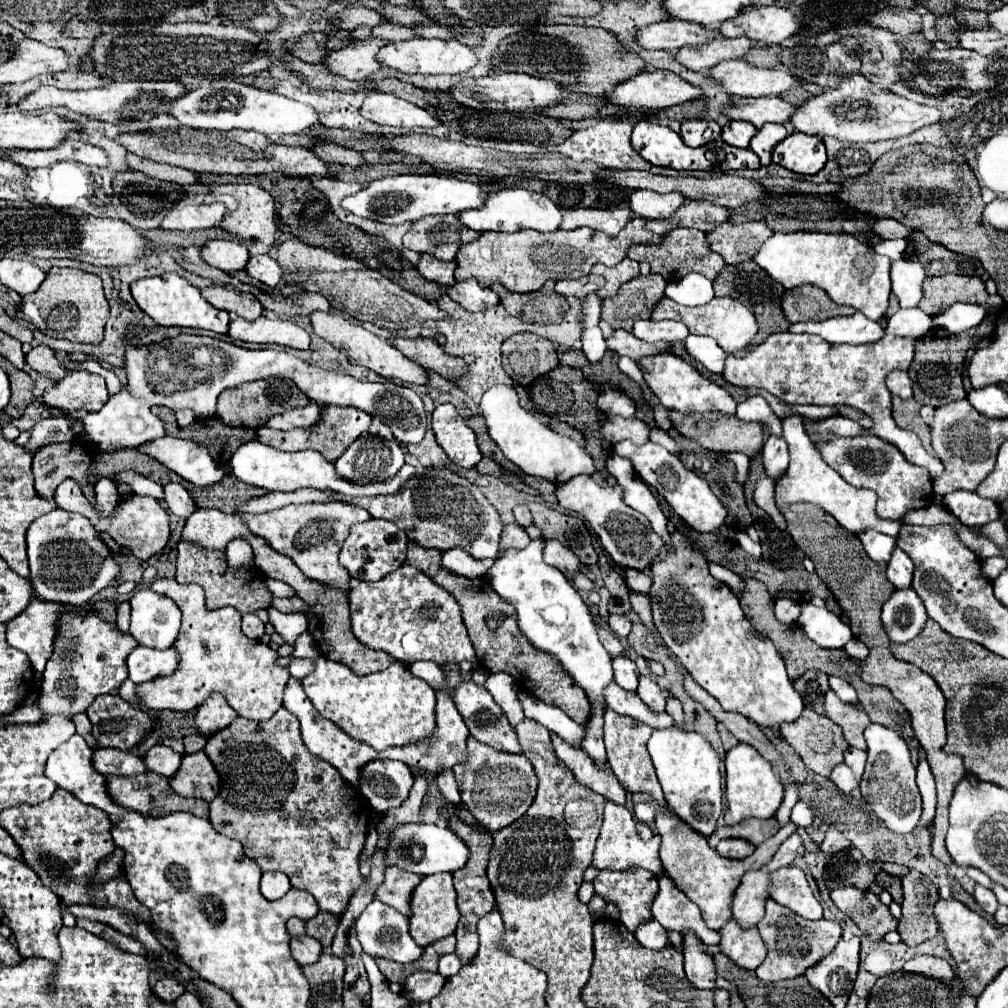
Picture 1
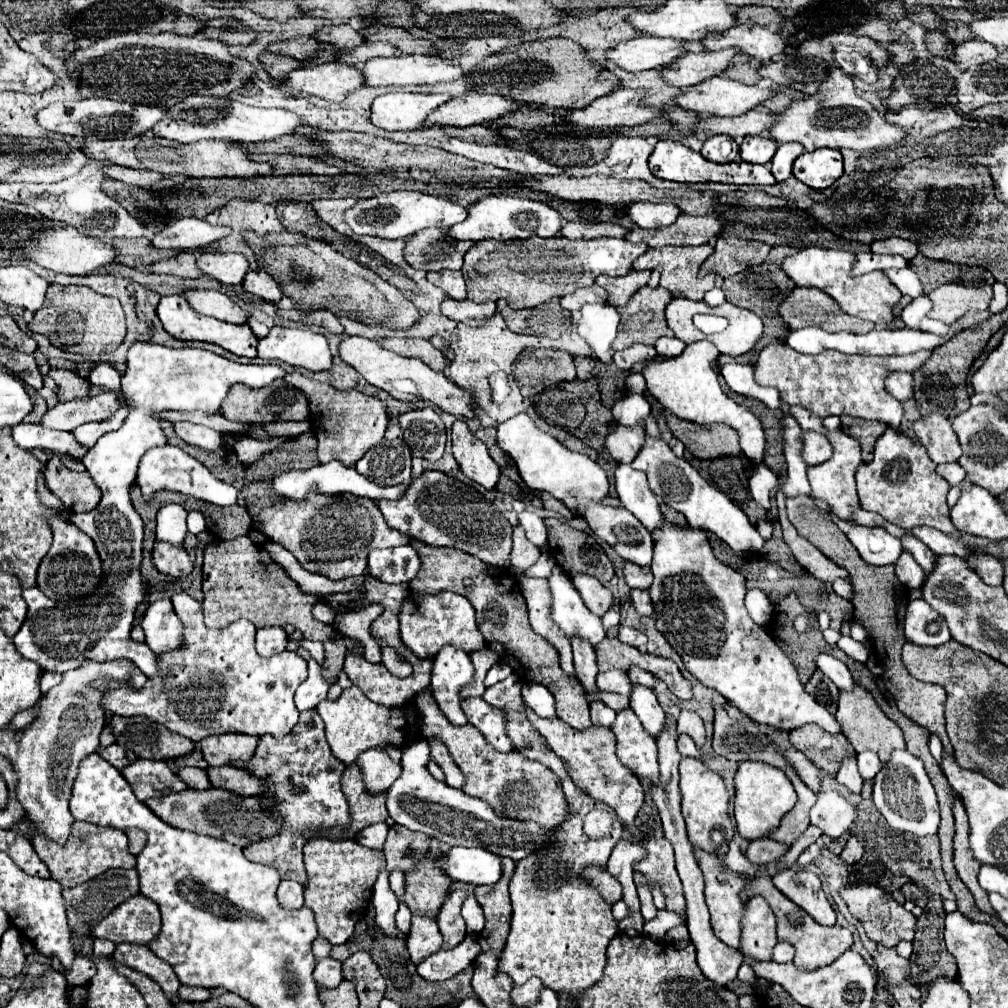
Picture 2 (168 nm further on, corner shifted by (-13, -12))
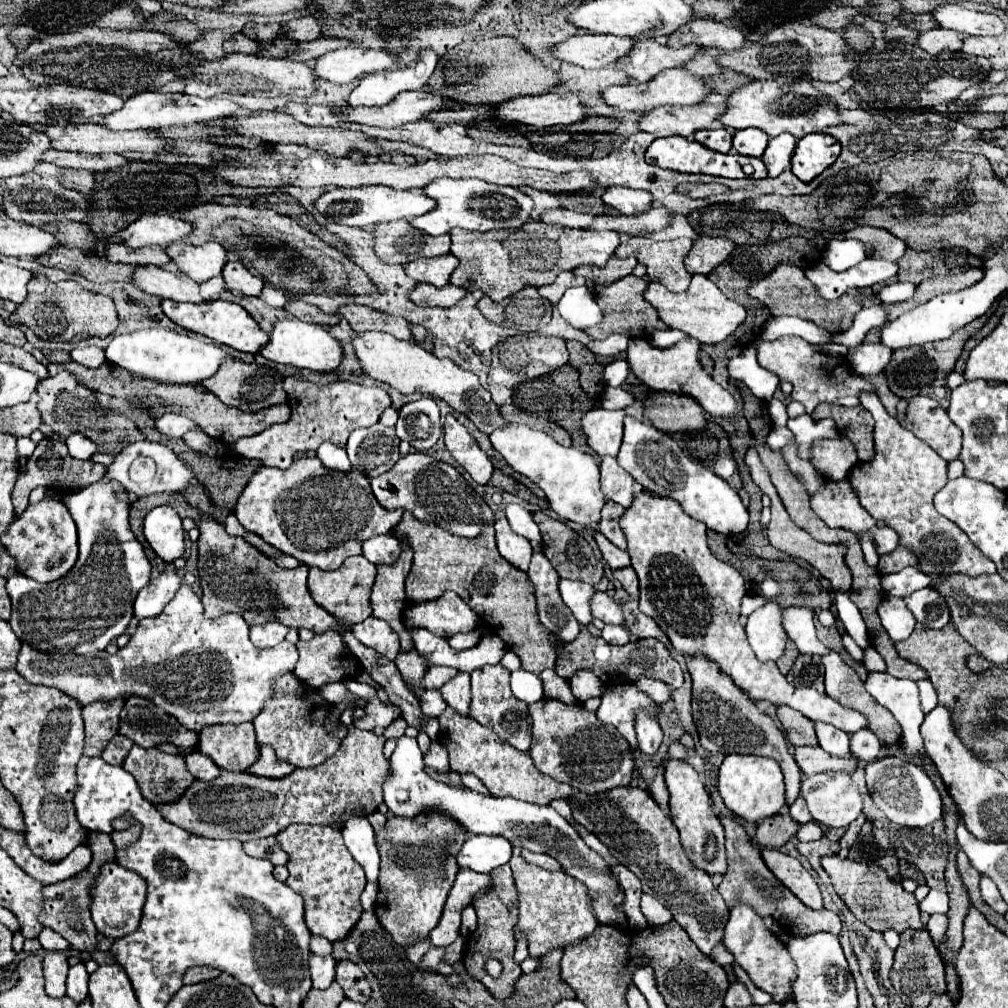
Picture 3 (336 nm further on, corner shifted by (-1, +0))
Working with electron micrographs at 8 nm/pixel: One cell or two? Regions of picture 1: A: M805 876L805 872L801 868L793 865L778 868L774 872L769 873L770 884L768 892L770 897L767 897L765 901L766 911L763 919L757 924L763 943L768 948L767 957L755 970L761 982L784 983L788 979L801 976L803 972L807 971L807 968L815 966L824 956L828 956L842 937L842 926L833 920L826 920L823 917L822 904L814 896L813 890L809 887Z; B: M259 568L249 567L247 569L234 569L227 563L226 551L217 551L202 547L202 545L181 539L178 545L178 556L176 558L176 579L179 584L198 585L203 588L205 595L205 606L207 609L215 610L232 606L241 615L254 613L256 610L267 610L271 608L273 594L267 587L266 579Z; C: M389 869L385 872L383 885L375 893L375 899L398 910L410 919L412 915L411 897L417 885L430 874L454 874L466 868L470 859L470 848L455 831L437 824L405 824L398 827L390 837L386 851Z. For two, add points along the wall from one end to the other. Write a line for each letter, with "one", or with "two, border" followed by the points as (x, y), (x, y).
A: two, border (770, 897), (809, 919), (823, 918)
B: one
C: two, border (390, 866), (395, 865), (408, 871), (421, 873), (424, 876)

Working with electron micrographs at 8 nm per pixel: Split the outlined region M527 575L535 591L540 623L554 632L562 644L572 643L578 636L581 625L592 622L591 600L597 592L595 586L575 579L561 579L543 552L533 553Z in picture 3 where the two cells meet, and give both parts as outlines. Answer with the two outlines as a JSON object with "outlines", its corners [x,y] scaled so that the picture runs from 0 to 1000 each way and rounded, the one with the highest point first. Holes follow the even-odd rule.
{"outlines":[[[[539,548],[529,549],[523,570],[531,586],[536,618],[550,627],[558,639],[567,638],[575,627],[576,618],[557,594],[553,584],[557,574],[554,566]]],[[[556,574],[553,584],[560,599],[565,603],[572,617],[583,620],[587,617],[586,595],[592,587],[590,581],[570,574]]]]}

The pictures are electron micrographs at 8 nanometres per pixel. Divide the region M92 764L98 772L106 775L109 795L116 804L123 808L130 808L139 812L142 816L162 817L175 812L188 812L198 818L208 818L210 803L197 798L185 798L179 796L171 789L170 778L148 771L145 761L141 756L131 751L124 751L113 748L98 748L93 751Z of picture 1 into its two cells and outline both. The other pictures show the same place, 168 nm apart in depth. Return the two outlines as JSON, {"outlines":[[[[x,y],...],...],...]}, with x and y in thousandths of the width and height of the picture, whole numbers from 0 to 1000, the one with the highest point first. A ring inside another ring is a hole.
{"outlines":[[[[97,742],[92,745],[91,758],[102,769],[134,770],[146,767],[147,763],[140,750],[130,745],[112,742]]],[[[146,765],[142,769],[134,770],[111,770],[105,769],[108,789],[115,798],[122,802],[129,802],[133,806],[138,806],[141,810],[161,811],[174,806],[187,806],[196,812],[206,812],[208,807],[208,797],[195,792],[184,792],[178,790],[170,783],[169,772],[156,768],[156,766]]]]}

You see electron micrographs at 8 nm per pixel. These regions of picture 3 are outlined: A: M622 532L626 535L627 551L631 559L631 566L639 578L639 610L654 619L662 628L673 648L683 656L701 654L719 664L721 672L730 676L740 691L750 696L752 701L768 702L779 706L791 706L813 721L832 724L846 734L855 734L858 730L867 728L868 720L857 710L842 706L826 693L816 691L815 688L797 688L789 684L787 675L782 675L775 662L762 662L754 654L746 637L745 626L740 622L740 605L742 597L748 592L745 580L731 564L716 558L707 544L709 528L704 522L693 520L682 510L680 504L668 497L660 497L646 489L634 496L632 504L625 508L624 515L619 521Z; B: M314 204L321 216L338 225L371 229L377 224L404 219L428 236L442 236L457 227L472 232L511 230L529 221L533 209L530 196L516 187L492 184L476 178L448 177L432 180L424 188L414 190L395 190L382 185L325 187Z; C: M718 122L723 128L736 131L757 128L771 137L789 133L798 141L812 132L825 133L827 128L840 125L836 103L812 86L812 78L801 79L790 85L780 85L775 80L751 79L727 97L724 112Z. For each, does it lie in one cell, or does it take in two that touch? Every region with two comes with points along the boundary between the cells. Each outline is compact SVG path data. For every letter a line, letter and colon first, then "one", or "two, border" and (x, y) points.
A: one
B: two, border (420, 190), (428, 195), (435, 202), (435, 205), (429, 211), (408, 220)
C: one

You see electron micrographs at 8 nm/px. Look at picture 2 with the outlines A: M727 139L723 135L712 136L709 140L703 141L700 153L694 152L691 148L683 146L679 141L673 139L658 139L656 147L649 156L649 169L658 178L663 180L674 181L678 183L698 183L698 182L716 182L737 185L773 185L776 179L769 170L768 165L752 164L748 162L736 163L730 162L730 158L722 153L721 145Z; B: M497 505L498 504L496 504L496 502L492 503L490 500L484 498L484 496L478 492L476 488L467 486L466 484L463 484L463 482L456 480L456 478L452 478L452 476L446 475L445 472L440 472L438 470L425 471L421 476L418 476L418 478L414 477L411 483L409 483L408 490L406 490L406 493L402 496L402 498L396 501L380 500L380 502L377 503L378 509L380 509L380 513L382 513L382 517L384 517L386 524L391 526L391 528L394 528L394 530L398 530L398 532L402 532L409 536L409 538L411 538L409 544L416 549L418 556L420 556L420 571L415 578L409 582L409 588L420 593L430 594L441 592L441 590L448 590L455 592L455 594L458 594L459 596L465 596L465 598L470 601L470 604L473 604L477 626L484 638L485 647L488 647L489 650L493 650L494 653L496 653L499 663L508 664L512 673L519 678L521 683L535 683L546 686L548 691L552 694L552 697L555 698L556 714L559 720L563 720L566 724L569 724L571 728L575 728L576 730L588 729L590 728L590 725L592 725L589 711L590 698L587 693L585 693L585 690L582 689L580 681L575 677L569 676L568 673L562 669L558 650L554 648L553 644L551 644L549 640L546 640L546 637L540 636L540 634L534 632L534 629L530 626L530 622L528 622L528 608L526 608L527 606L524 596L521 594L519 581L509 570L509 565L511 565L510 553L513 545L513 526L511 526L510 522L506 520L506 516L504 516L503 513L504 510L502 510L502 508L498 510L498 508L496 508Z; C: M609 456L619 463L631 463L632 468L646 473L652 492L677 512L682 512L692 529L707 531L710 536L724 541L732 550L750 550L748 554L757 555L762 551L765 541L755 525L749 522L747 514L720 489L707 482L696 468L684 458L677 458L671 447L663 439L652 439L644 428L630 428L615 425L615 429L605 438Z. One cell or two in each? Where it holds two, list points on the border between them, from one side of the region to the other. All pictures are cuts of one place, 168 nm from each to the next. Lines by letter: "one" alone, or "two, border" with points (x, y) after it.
A: two, border (698, 153), (701, 153), (710, 161), (730, 162)
B: two, border (411, 541), (421, 541), (432, 547), (455, 547), (496, 567), (508, 568)
C: two, border (647, 436), (643, 446), (633, 457), (631, 463)

